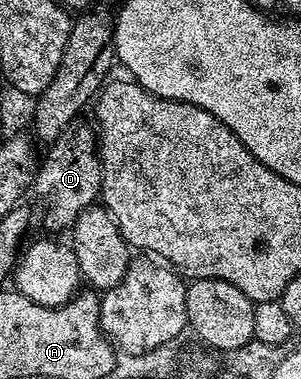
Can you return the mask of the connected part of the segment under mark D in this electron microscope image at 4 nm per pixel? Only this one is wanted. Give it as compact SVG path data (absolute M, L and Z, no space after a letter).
M80 121L69 123L69 129L65 130L54 140L48 143L43 161L38 165L36 180L33 185L34 193L45 200L45 211L41 214L41 222L49 230L68 231L80 216L81 211L94 205L101 192L101 151L95 148L95 130L92 125L80 126Z

